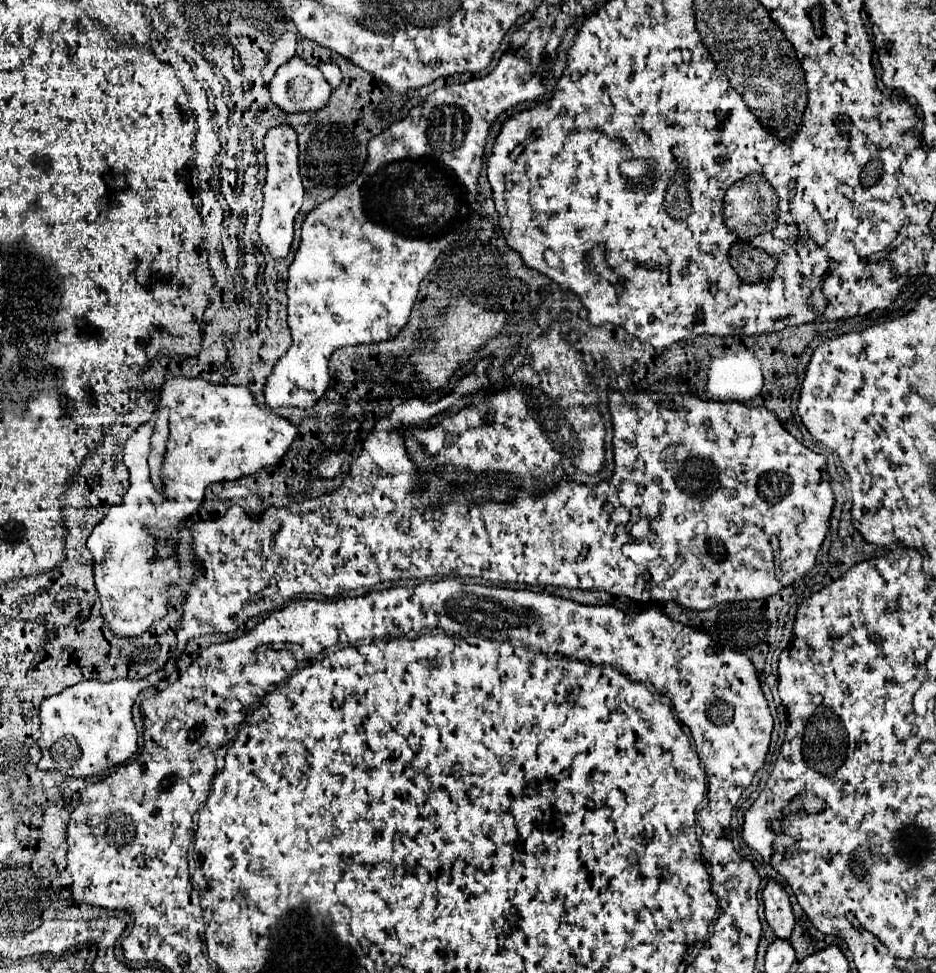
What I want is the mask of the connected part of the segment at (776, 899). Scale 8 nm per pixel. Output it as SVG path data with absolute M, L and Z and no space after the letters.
M771 880L763 890L763 904L765 904L765 920L771 926L773 934L781 940L787 940L793 932L795 918L785 888L775 880Z

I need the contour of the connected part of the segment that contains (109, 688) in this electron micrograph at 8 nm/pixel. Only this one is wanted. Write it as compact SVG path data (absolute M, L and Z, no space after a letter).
M87 680L79 682L75 686L65 688L61 694L55 694L47 698L41 704L41 752L43 758L39 762L41 770L57 770L65 776L77 776L77 778L91 778L95 774L101 774L117 764L123 764L137 752L137 730L131 720L131 708L135 704L137 692L155 686L157 682L145 682L145 680L115 680L115 682L99 682L99 680Z

